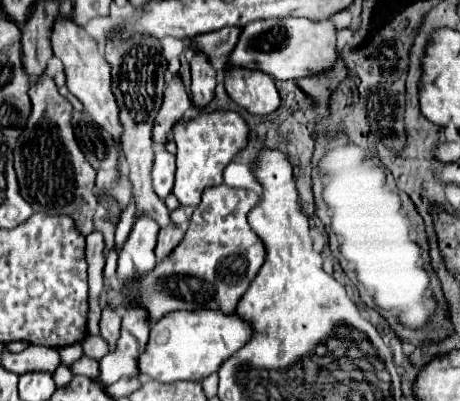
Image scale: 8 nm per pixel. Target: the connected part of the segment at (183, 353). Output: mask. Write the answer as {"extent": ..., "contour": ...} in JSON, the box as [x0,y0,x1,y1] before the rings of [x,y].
{"extent":[139,308,253,382],"contour":[[[213,308],[169,312],[151,328],[145,354],[139,358],[139,370],[157,382],[177,380],[203,380],[219,370],[219,366],[241,350],[253,338],[251,322],[243,320],[237,312],[225,314]]]}

